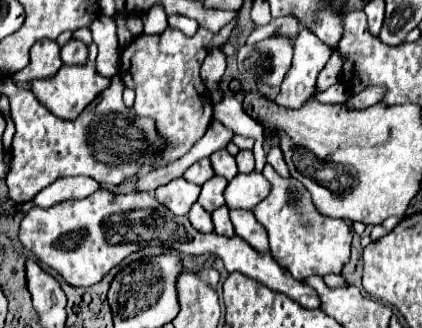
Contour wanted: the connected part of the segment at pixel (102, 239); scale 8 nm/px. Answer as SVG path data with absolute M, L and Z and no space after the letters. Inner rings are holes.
M98 189L86 199L68 199L56 203L48 209L34 207L26 213L20 225L20 241L32 251L42 263L56 269L64 281L72 287L90 287L96 285L114 265L126 259L130 253L140 251L144 247L162 245L168 249L176 249L188 255L204 255L216 253L224 259L224 267L228 273L240 271L248 277L264 283L266 287L286 293L290 299L298 301L302 307L318 309L320 297L316 289L304 285L294 279L284 267L272 261L272 255L266 253L260 257L244 239L236 237L220 237L218 233L200 233L192 227L188 217L178 217L162 203L156 201L150 193L132 193L132 195L116 195L106 189Z

